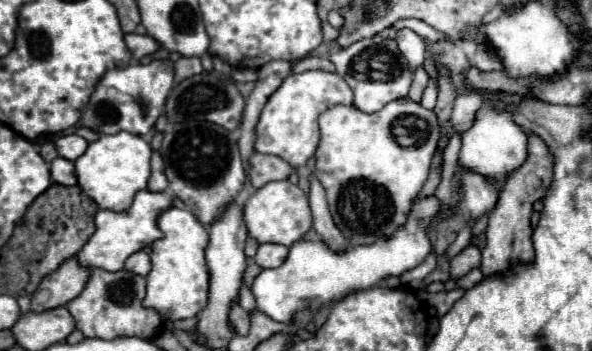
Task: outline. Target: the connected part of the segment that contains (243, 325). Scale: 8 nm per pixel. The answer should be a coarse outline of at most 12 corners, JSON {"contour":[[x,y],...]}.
{"contour":[[235,301],[229,311],[237,335],[247,335],[249,315]]}

